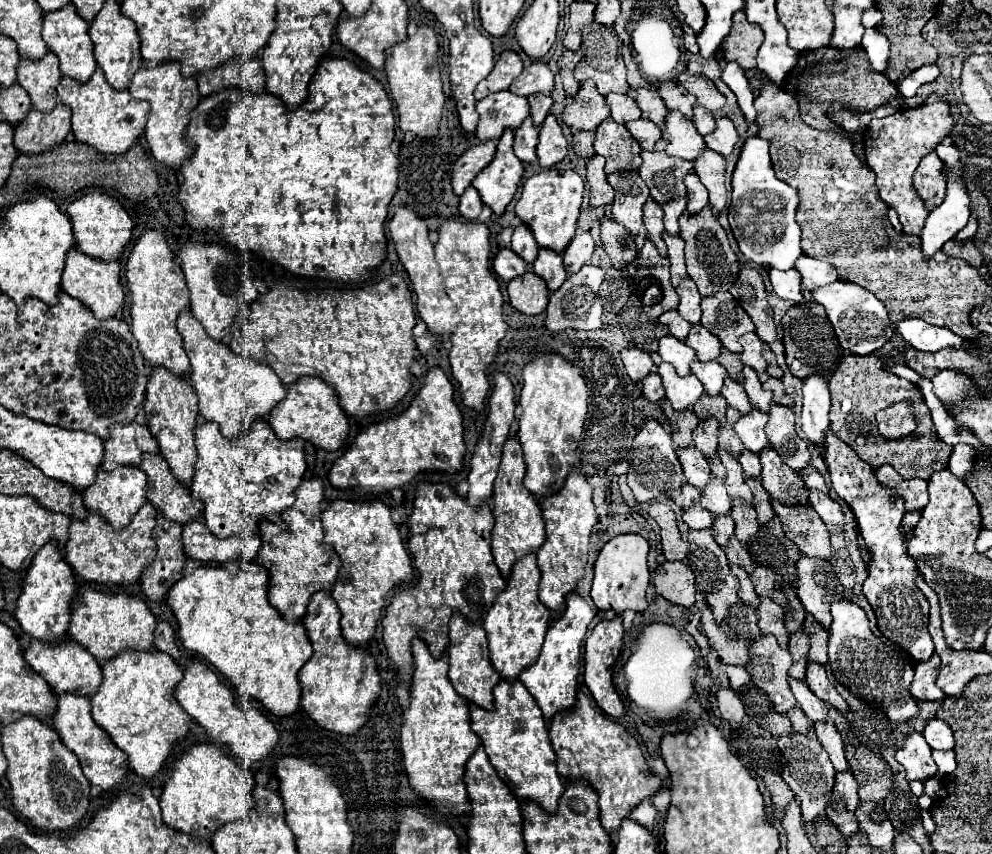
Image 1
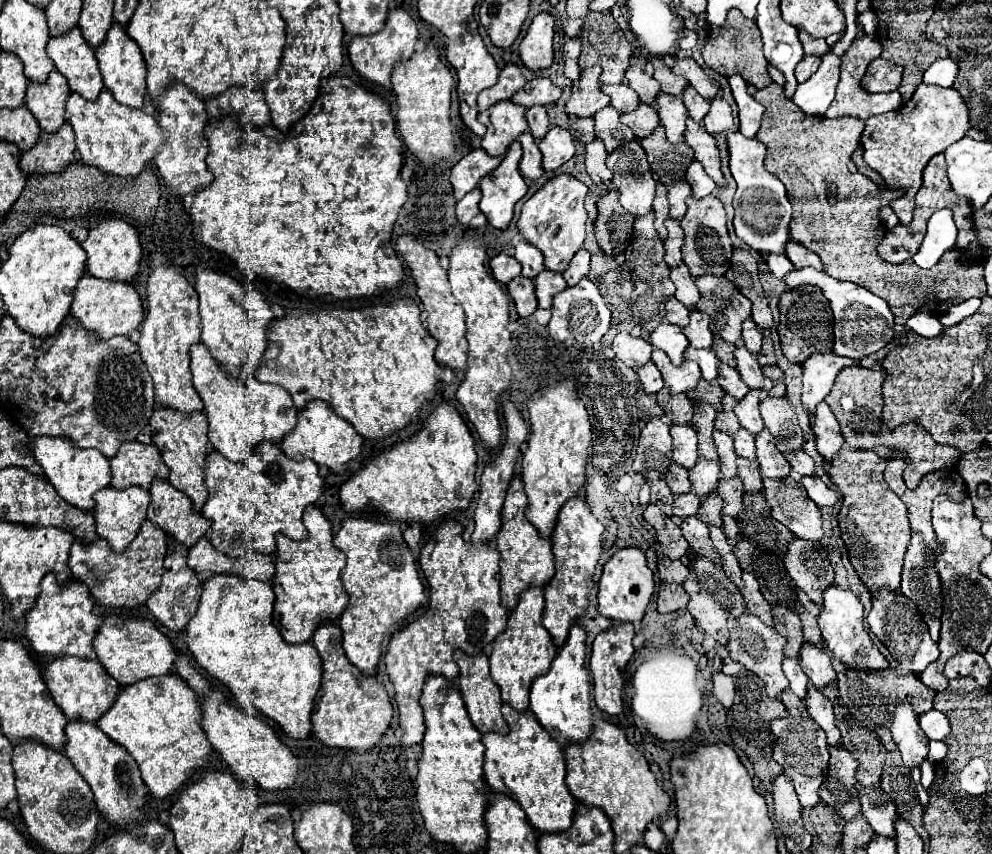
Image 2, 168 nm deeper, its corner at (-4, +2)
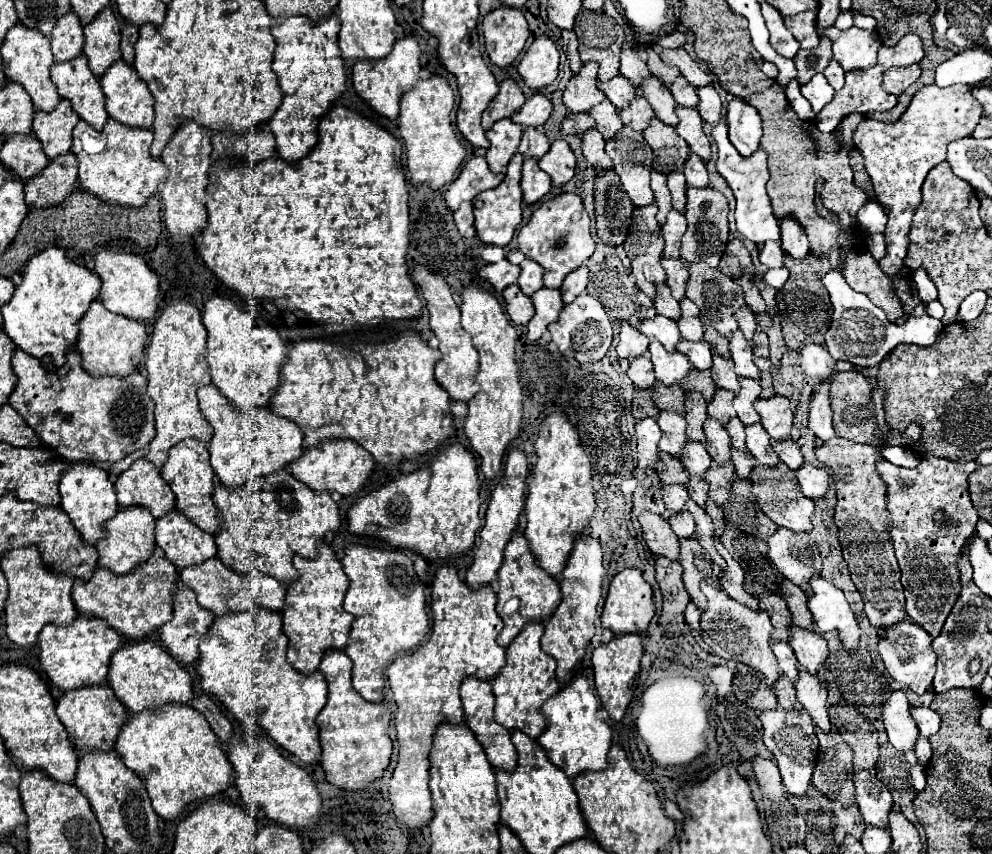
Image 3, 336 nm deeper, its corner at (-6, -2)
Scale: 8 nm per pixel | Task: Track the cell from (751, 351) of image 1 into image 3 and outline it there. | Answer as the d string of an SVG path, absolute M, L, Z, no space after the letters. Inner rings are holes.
M742 308L740 312L736 312L734 318L740 324L740 330L744 332L746 340L752 340L754 332L756 332L756 314L752 310L748 310L748 308Z

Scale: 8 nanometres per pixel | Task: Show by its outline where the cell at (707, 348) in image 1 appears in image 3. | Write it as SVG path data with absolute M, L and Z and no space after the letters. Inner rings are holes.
M684 298L680 302L680 306L682 306L682 316L678 320L678 328L680 328L682 338L690 340L690 342L704 340L704 328L702 328L702 322L700 322L698 306L688 298Z

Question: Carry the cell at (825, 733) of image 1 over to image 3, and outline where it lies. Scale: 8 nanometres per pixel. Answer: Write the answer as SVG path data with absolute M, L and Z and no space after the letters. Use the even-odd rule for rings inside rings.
M798 666L798 672L800 672L800 678L796 682L796 696L798 696L798 702L806 708L806 712L812 716L814 724L824 730L824 732L830 732L832 724L830 724L830 718L828 718L828 704L826 704L826 688L822 688L820 680L816 676L812 676L806 668L800 668Z

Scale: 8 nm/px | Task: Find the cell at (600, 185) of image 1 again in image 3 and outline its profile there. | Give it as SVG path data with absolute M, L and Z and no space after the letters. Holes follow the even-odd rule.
M588 130L582 136L582 154L586 156L586 160L598 170L612 170L612 160L608 158L606 150L604 150L604 138L600 136L598 130Z

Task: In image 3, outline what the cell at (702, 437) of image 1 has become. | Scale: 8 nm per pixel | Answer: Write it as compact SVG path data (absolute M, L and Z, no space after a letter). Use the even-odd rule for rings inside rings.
M692 392L686 396L686 422L688 422L688 438L694 442L706 442L706 434L704 434L704 422L708 418L706 414L706 400Z

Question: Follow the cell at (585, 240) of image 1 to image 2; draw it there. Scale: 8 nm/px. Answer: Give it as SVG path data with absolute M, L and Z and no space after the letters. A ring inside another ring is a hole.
M580 250L572 258L568 270L562 276L564 276L564 280L566 280L568 286L574 286L574 284L578 284L588 274L588 270L590 270L590 252L588 250Z

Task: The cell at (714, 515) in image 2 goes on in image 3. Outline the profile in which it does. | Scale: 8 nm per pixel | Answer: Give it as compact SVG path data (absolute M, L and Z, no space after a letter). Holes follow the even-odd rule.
M690 476L690 482L688 482L686 488L688 488L688 492L690 492L690 498L692 498L698 506L704 508L706 500L708 500L708 484L706 484L706 480L696 480L696 478Z

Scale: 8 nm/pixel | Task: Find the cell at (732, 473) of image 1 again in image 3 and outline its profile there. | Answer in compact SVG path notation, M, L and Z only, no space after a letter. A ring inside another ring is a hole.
M708 418L706 424L704 424L704 432L706 432L706 450L710 452L712 460L716 464L726 464L730 462L730 434L726 432L726 428L714 420L714 418Z

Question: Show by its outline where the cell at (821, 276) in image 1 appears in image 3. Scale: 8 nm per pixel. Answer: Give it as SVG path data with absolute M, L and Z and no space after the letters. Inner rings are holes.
M784 218L780 222L782 228L782 248L786 254L792 258L806 258L810 248L808 248L808 238L804 236L804 230L796 224L792 218Z

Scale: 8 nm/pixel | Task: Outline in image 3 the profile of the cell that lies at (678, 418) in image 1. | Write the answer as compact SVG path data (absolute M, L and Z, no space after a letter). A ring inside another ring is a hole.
M660 380L654 384L654 402L660 410L668 410L668 412L678 412L684 414L684 390L680 386L664 386L660 384Z

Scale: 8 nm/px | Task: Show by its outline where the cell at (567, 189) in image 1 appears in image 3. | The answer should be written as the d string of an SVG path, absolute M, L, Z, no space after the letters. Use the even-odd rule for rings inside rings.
M562 192L552 200L544 202L530 218L526 226L520 228L518 248L526 258L538 262L544 268L544 286L560 288L566 274L582 266L594 252L594 240L590 236L590 218L584 210L582 198L574 192Z

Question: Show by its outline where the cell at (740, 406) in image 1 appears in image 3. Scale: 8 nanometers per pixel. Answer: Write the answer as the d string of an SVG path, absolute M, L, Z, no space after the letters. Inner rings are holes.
M714 356L714 366L710 368L712 372L712 380L716 382L718 388L730 390L730 392L740 392L740 382L738 376L734 374L734 364L732 360L726 360L722 356Z

